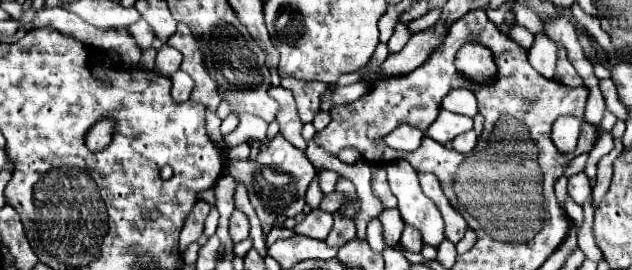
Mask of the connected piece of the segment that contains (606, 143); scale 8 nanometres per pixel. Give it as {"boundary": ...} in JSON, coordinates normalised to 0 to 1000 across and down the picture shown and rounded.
{"boundary":[[[953,496],[953,504],[946,511],[943,541],[937,548],[937,563],[930,570],[927,644],[930,644],[930,659],[934,659],[934,667],[937,667],[937,659],[943,659],[943,600],[946,600],[953,578],[959,578],[968,548],[972,548],[972,511],[968,511],[968,496]]]}

